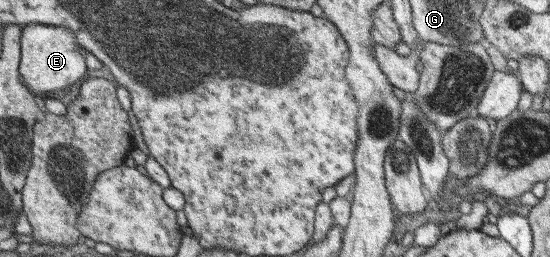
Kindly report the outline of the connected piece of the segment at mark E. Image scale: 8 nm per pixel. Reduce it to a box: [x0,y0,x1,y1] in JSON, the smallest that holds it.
[17,24,85,97]

